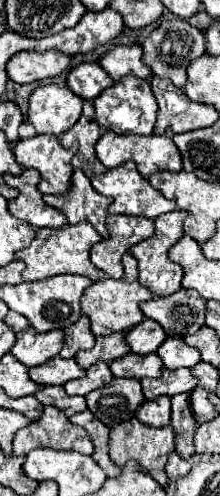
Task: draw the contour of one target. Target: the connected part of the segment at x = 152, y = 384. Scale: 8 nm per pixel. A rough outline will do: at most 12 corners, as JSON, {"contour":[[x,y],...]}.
{"contour":[[161,369],[141,379],[145,399],[191,393],[197,381],[189,369]]}

